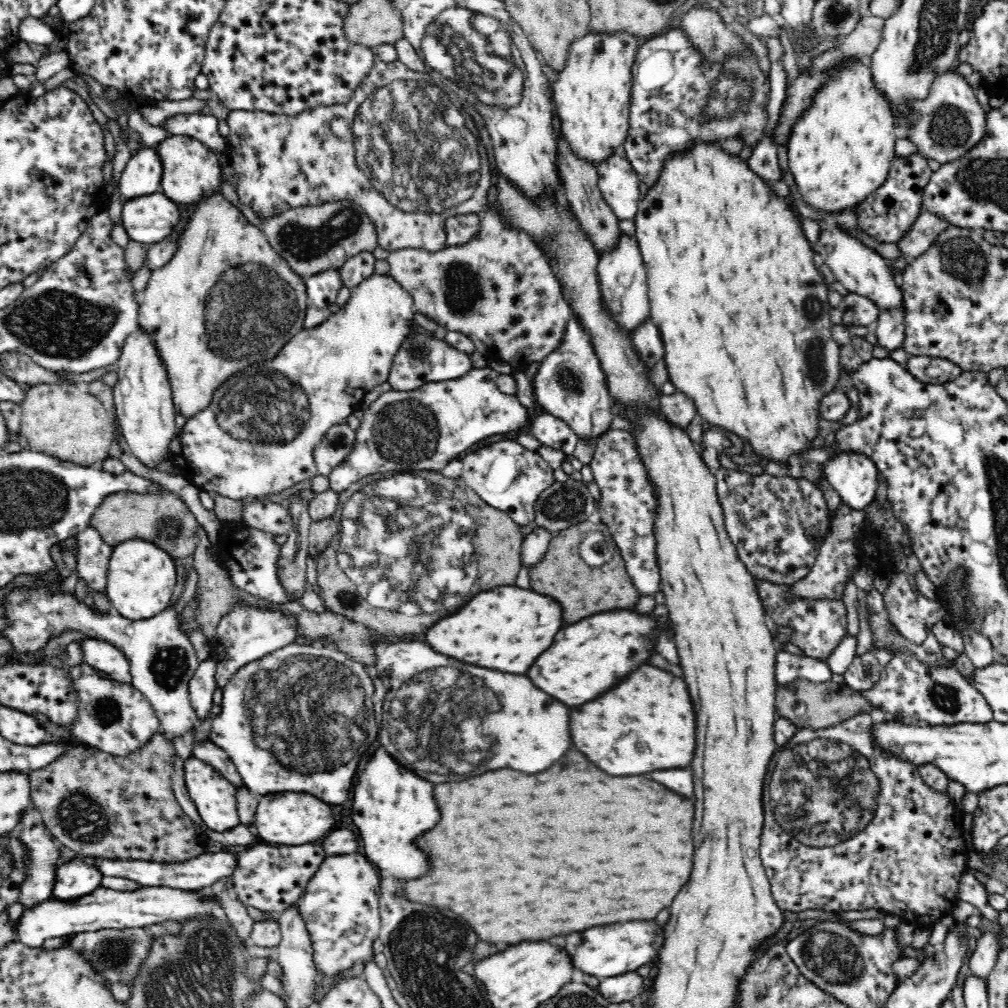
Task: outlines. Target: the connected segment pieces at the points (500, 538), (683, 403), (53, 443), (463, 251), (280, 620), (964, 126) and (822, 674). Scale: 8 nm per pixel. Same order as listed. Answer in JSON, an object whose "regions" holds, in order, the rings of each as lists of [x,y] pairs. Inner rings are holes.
{"regions":[[[[428,472],[424,474],[424,480],[439,484],[448,489],[456,500],[464,504],[465,511],[473,518],[475,524],[475,535],[472,537],[472,544],[477,552],[480,574],[478,580],[474,582],[474,588],[470,594],[466,594],[466,600],[476,596],[480,590],[490,590],[494,586],[514,586],[516,578],[522,570],[520,566],[520,548],[524,534],[520,531],[520,525],[516,524],[512,517],[502,510],[495,509],[493,506],[483,501],[479,494],[474,492],[461,477],[448,478],[440,472]]],[[[678,392],[671,396],[660,396],[656,400],[655,410],[661,418],[682,429],[686,429],[697,414],[694,403],[686,395]]],[[[36,384],[29,386],[26,399],[20,403],[20,406],[22,407],[22,415],[21,429],[18,434],[26,438],[31,450],[43,452],[48,456],[84,467],[98,467],[109,457],[108,450],[112,446],[112,440],[114,440],[112,420],[100,400],[78,384]]],[[[494,208],[480,216],[478,234],[466,244],[447,246],[438,252],[418,248],[394,250],[387,261],[389,275],[410,293],[416,310],[436,322],[441,331],[454,331],[470,338],[490,364],[501,361],[510,371],[525,370],[530,363],[545,360],[562,344],[566,323],[573,312],[560,283],[534,237],[524,229],[506,225]],[[508,340],[516,340],[516,348],[502,348]]],[[[248,603],[235,604],[228,614],[224,614],[216,626],[216,634],[211,642],[209,658],[215,662],[218,688],[226,686],[239,668],[258,660],[283,646],[294,643],[297,638],[297,626],[293,616],[279,610],[250,607]]],[[[954,70],[940,72],[924,100],[912,100],[910,111],[918,115],[908,128],[907,137],[918,145],[918,154],[928,156],[941,165],[954,162],[970,152],[986,134],[986,111],[978,103],[974,88]]],[[[778,648],[775,664],[775,679],[778,687],[786,686],[798,678],[820,683],[830,681],[832,669],[825,659],[806,654],[796,655]]]]}

